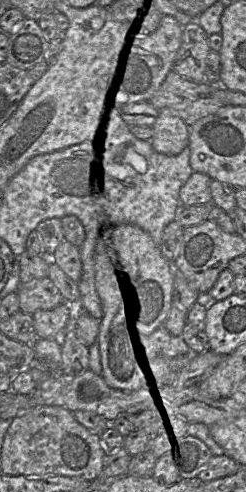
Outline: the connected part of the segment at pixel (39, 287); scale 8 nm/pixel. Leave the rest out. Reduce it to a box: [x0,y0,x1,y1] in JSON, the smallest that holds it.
[16,278,65,315]

